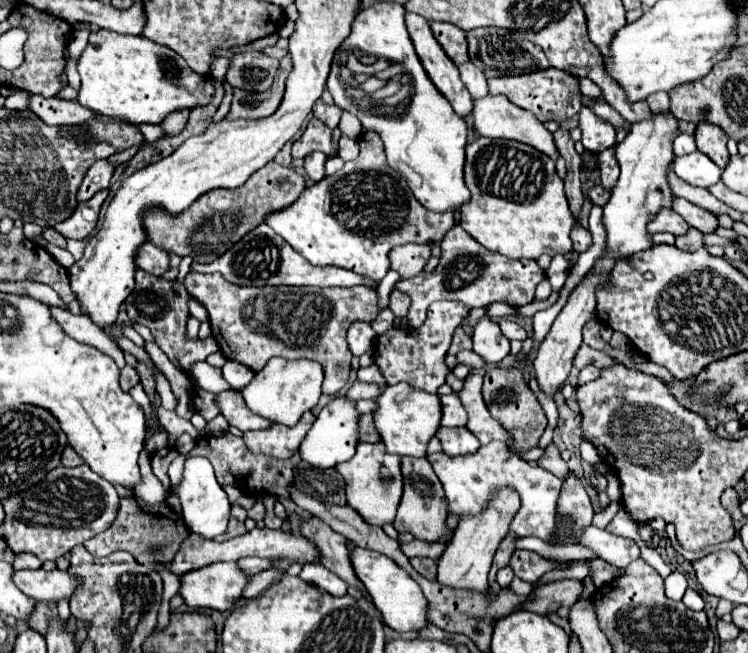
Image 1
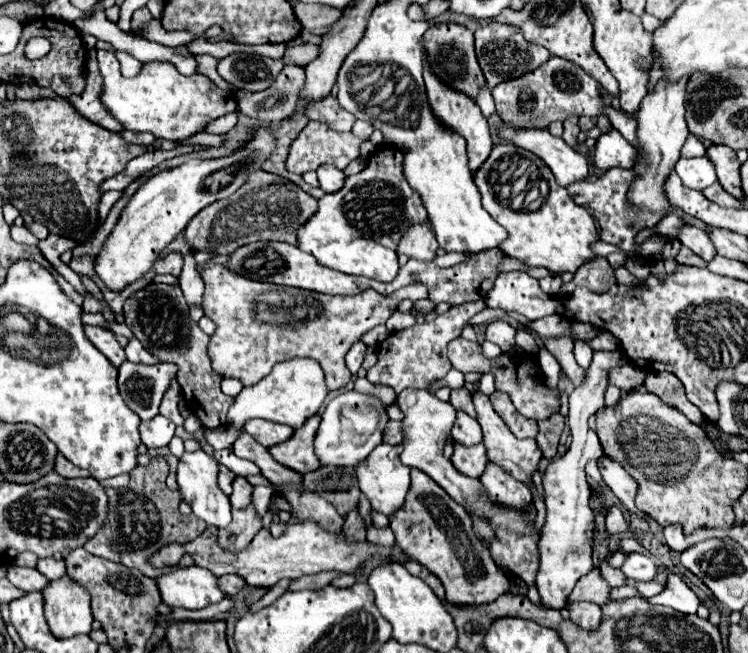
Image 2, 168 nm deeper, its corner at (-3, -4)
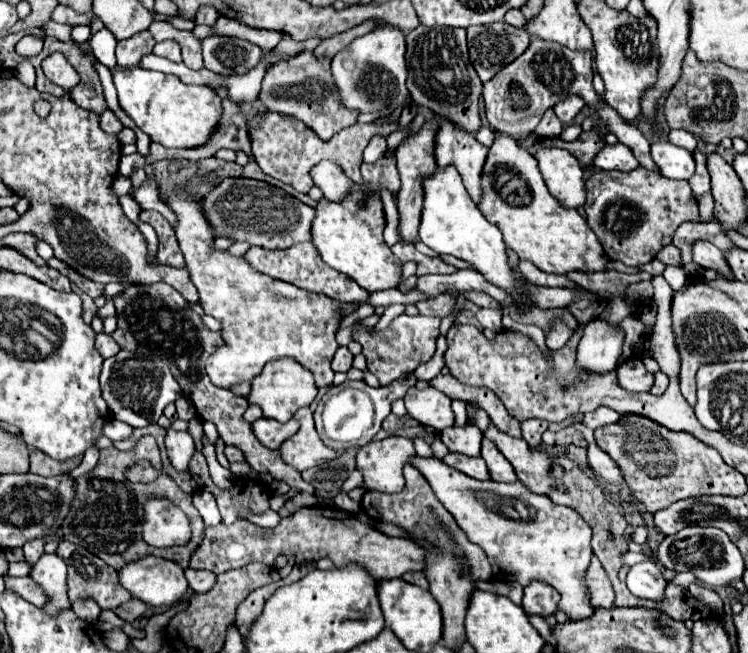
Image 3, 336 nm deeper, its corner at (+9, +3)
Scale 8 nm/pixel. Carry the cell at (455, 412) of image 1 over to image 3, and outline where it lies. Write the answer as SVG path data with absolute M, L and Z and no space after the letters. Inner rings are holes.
M466 424L462 428L450 426L440 432L440 438L450 452L458 452L464 456L480 456L482 432L478 430L476 424Z

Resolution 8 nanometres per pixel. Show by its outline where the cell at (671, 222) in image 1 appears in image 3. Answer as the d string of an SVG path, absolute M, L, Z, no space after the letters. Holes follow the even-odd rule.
M698 240L694 242L694 262L702 268L710 268L714 272L718 272L720 276L724 276L726 280L732 280L732 270L728 268L728 262L722 254L722 250L718 250L712 242L706 240Z

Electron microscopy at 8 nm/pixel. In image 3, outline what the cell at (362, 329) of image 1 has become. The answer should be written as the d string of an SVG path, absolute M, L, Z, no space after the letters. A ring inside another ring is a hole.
M346 346L338 348L334 358L332 358L332 370L334 372L348 372L352 368L352 354Z

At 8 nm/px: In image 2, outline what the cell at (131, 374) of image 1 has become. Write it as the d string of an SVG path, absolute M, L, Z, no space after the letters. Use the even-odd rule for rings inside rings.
M124 361L118 367L120 395L126 401L126 405L140 415L140 419L152 419L174 373L176 367L172 363L164 363L164 367L148 367Z

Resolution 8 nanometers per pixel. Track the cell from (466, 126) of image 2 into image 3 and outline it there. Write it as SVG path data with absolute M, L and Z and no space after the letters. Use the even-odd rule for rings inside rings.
M434 116L438 124L438 134L436 134L436 164L438 166L448 166L452 164L458 168L458 174L470 194L470 198L480 204L482 198L482 188L480 188L480 172L484 168L484 160L488 154L488 148L482 146L474 136L458 128L456 124L442 120Z

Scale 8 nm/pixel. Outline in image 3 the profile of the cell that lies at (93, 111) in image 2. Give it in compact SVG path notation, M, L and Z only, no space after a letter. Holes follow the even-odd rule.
M106 110L104 114L100 114L100 126L104 132L110 132L110 134L118 134L124 128L112 110Z

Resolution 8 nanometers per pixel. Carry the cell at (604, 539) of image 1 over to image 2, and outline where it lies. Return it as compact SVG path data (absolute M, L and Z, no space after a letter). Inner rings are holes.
M624 553L624 565L622 565L622 573L626 577L638 579L638 581L652 581L656 575L656 565L654 561L644 555L644 553Z

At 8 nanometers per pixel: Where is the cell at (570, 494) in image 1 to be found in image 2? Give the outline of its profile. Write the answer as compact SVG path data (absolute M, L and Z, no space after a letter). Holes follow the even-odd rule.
M596 351L592 365L586 369L586 381L582 387L574 389L570 395L570 431L572 445L564 457L552 461L542 477L544 497L546 497L546 525L540 531L538 551L540 567L536 573L536 587L542 597L542 603L554 609L566 607L566 597L570 595L576 581L586 575L592 567L592 537L594 537L594 511L590 509L592 489L586 481L586 465L598 460L604 451L600 447L598 435L588 427L588 417L604 407L604 391L608 387L608 369L624 365L628 357L622 351Z

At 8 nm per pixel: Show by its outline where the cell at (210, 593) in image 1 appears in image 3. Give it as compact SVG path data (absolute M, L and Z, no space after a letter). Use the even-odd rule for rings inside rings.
M144 556L118 570L120 584L132 594L152 606L174 606L188 592L184 570L158 556Z

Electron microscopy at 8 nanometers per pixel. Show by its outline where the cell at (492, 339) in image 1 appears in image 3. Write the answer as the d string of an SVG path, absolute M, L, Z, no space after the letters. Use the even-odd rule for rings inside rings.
M480 308L476 312L476 318L482 328L502 330L502 310L500 308Z

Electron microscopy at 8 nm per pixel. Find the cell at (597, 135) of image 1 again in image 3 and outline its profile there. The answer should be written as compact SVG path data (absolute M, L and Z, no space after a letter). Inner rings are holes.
M614 144L614 146L606 146L594 160L596 168L600 170L620 170L620 172L632 172L636 170L640 164L634 158L634 154L624 146L624 144Z

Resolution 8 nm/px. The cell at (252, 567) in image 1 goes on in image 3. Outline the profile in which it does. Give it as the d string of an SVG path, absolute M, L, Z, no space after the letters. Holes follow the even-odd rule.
M186 568L184 576L186 576L186 580L188 580L188 584L190 584L190 588L194 592L208 592L216 582L216 576L212 572L208 572L208 570Z

